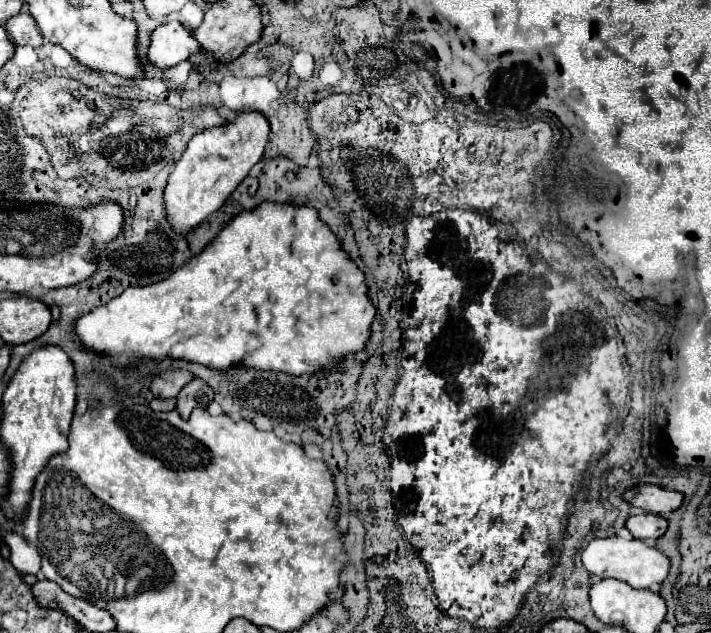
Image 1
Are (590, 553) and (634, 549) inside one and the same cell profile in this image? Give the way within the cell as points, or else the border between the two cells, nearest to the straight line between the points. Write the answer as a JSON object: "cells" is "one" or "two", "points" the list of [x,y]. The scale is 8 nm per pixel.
{"cells":"one","points":[[612,547]]}

